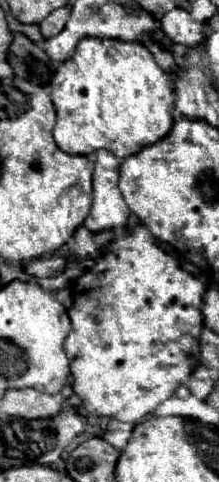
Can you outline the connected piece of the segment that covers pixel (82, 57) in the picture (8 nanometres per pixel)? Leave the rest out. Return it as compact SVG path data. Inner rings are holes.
M104 38L80 40L76 54L58 66L50 98L56 110L52 138L66 154L92 156L98 150L108 150L122 160L150 144L156 144L162 136L168 136L174 122L174 84L154 62L152 52L142 42L118 42Z

